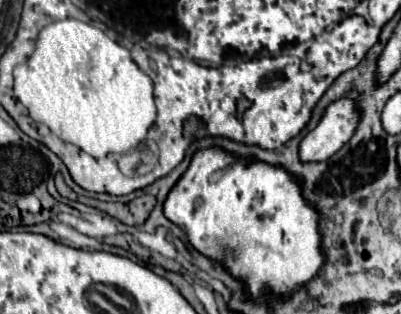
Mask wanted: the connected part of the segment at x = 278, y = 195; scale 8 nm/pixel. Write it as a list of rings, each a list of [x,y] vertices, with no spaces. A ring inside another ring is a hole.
[[[216,147],[194,155],[186,175],[170,191],[164,203],[164,215],[172,223],[184,227],[194,249],[222,261],[234,277],[244,279],[252,297],[266,287],[282,297],[288,297],[292,291],[310,281],[324,263],[324,253],[318,239],[318,211],[304,201],[302,189],[292,175],[282,167],[272,167],[266,163],[252,163],[246,167],[244,159],[234,159]]]

